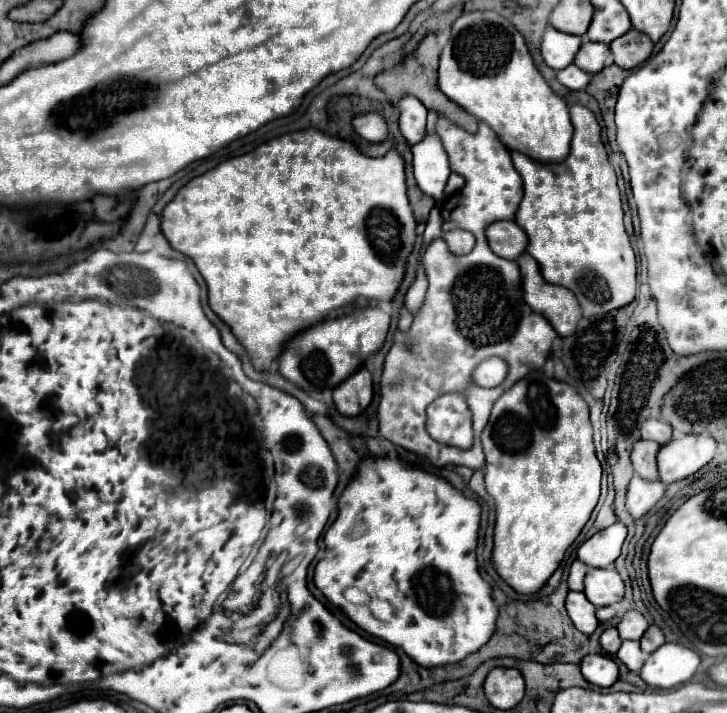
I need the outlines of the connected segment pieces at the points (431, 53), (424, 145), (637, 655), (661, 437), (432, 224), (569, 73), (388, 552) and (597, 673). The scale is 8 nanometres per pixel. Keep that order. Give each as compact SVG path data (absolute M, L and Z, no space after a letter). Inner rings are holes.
M429 33L419 47L415 49L413 55L409 55L401 65L397 65L391 71L383 71L375 77L375 85L387 95L387 99L391 103L397 103L399 99L403 99L405 95L413 95L417 99L421 99L421 103L427 107L427 111L435 111L441 117L447 117L451 123L455 123L457 127L469 131L469 133L477 133L477 119L473 119L469 113L465 113L459 105L455 105L453 101L449 101L441 89L437 87L437 67L439 67L439 43L437 43L437 35Z
M427 135L413 147L413 173L425 195L437 201L443 199L443 189L451 169L439 135Z
M623 641L621 649L617 651L617 657L631 669L631 671L639 671L647 659L647 653L641 651L639 641Z
M651 419L641 425L641 439L665 445L665 443L669 443L669 439L673 439L673 429L669 427L669 423L663 423L659 419Z
M433 209L431 211L431 217L429 217L429 221L427 221L427 229L425 229L425 233L423 233L423 239L425 239L425 243L423 243L423 247L427 247L435 237L439 237L441 235L441 215L439 215L439 209Z
M569 65L569 67L565 67L565 69L561 69L561 71L557 73L557 81L559 81L561 85L565 85L567 89L571 89L571 91L585 89L587 83L589 83L589 79L591 79L589 73L581 71L577 65Z
M367 459L363 461L363 465L359 467L359 475L355 477L355 481L349 483L349 487L343 491L341 499L339 499L339 517L337 521L329 527L329 531L325 533L325 553L323 559L317 563L315 567L315 585L317 589L337 607L341 607L351 621L355 621L361 629L365 629L367 633L395 645L401 647L413 661L417 661L423 667L437 667L437 665L447 665L447 663L457 663L463 657L467 657L469 653L477 651L479 647L483 647L489 637L495 631L495 619L497 619L497 605L491 599L491 589L489 585L481 579L479 571L477 571L477 561L475 561L475 547L477 547L477 531L479 531L479 513L481 507L463 497L461 491L453 489L445 479L435 477L423 469L413 469L411 465L405 465L399 459ZM355 523L363 523L365 525L365 533L359 537L351 537L349 533L353 533Z
M587 655L581 661L581 673L597 687L611 687L619 677L617 663L609 655Z

